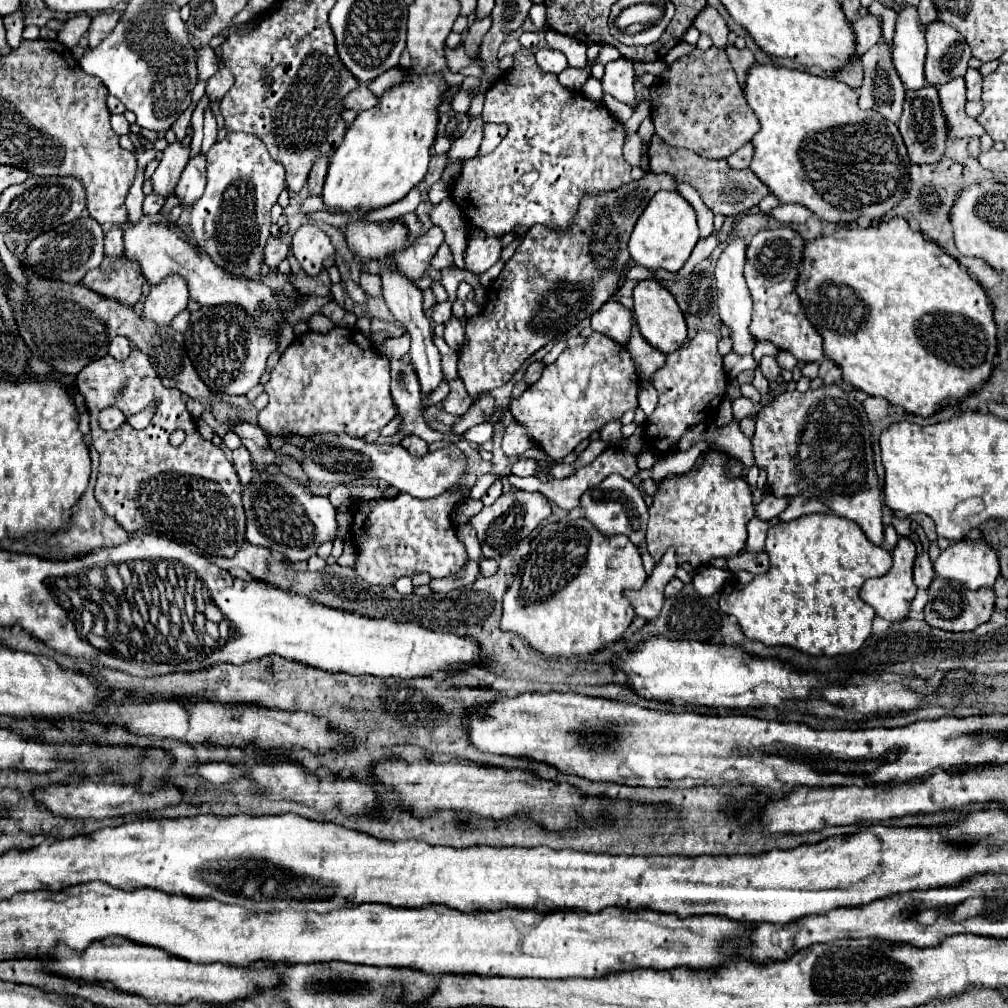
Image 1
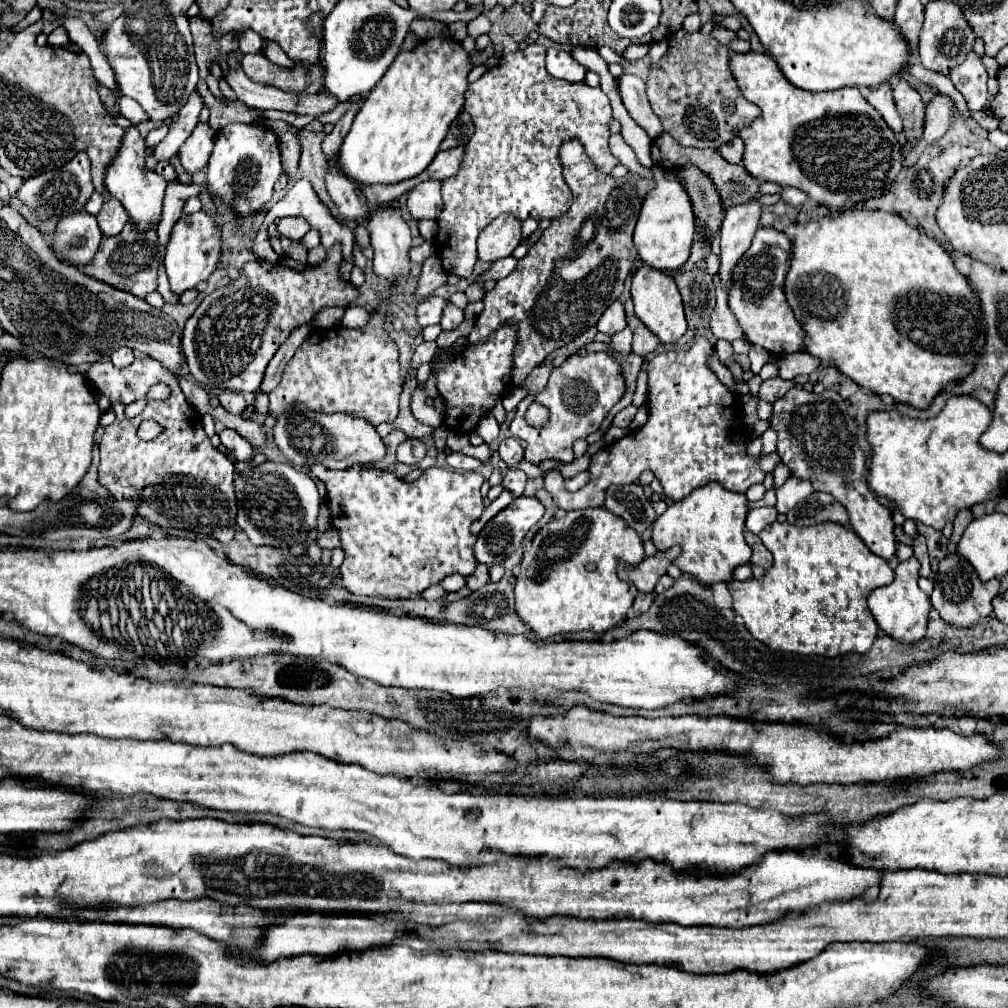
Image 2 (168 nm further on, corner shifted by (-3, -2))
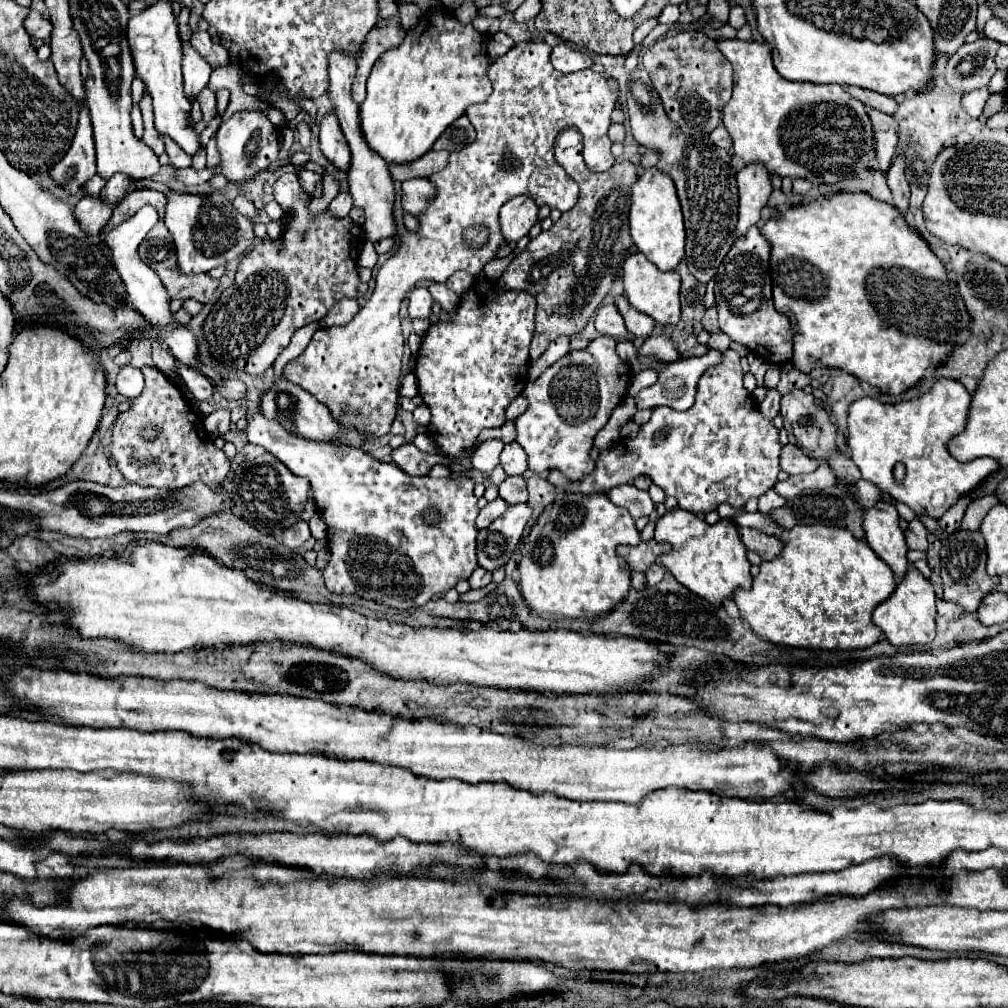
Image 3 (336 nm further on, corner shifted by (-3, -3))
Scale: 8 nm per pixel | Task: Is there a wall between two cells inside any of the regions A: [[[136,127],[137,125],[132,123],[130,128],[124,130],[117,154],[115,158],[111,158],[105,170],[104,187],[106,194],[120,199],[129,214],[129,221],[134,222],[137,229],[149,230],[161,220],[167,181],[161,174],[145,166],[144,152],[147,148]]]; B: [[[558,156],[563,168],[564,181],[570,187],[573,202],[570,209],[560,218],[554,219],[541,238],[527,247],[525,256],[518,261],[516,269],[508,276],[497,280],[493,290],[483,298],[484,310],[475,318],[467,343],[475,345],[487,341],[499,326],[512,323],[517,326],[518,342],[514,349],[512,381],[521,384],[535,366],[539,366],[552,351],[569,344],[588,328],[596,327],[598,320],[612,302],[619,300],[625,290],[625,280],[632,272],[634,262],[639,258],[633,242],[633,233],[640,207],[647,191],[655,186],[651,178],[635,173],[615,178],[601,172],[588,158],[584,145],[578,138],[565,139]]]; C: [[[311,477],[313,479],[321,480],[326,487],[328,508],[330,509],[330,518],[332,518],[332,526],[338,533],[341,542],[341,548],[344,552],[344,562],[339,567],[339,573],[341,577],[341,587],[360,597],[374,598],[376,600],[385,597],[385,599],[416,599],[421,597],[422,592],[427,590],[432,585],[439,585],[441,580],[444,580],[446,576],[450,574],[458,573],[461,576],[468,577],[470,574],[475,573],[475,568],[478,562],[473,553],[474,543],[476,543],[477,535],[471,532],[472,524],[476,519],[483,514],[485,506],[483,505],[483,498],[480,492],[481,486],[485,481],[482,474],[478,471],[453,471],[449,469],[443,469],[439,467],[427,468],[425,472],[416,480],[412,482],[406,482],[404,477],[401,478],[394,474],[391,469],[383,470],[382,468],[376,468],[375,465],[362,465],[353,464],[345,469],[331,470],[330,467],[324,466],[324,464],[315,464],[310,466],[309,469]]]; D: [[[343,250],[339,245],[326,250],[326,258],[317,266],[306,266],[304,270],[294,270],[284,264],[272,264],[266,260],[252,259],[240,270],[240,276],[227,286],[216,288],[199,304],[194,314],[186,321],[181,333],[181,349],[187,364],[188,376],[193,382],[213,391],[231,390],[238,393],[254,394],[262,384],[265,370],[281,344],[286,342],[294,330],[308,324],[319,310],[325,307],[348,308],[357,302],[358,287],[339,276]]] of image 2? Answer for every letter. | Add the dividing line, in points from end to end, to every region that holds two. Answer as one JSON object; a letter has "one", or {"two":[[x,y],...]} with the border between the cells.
{"A":"one","B":"one","C":"one","D":"one"}

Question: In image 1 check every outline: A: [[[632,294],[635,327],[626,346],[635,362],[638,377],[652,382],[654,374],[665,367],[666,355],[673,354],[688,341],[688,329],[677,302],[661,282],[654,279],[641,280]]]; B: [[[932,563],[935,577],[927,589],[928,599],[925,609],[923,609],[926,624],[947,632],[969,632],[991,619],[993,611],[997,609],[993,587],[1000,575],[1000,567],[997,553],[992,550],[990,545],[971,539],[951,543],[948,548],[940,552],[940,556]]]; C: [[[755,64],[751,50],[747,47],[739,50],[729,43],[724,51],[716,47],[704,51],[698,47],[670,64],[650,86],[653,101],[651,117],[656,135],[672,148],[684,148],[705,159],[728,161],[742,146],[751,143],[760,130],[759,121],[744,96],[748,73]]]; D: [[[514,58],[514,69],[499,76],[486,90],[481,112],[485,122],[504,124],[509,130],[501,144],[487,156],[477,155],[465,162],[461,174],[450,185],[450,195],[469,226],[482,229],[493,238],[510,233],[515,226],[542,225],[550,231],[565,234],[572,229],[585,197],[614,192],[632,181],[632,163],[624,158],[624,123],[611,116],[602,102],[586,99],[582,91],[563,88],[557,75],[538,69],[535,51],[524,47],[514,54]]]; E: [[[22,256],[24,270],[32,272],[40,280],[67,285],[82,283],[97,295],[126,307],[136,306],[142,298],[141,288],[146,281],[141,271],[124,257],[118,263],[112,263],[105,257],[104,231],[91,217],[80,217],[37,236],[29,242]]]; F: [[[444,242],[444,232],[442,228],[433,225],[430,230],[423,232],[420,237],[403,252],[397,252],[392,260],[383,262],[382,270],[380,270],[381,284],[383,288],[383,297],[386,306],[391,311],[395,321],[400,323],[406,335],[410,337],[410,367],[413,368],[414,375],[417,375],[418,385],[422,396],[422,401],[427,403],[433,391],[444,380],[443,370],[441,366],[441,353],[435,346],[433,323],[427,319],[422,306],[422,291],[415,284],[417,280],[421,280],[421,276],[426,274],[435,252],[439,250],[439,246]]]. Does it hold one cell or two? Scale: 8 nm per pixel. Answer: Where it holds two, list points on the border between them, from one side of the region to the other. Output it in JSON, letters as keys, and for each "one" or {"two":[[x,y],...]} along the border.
{"A":{"two":[[635,325],[639,333],[665,355]]},"B":{"two":[[935,576],[958,582],[968,589],[992,588]]},"C":{"two":[[724,50],[736,80],[743,89]]},"D":"one","E":{"two":[[104,256],[100,264],[82,278],[82,282]]},"F":{"two":[[390,260],[389,263],[414,285]]}}

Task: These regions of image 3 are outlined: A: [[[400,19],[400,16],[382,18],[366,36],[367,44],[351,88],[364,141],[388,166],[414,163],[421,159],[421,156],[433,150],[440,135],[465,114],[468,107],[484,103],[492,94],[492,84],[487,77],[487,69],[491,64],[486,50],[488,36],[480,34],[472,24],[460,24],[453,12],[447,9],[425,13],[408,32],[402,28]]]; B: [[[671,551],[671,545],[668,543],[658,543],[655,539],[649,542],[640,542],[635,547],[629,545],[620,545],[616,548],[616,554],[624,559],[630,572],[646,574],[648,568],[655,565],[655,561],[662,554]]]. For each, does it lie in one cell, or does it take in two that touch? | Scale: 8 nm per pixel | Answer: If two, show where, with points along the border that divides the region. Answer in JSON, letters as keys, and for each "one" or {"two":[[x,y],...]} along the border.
{"A":{"two":[[407,32],[398,46],[389,48],[375,61],[366,79],[365,97],[357,107]]},"B":"one"}

